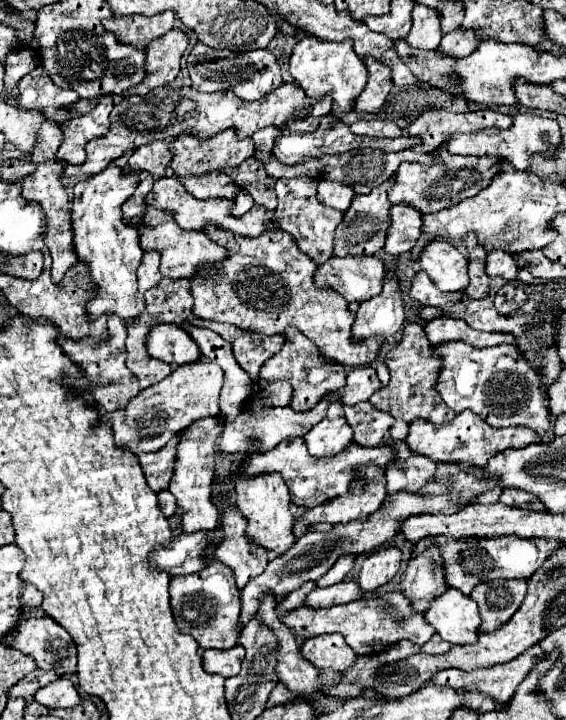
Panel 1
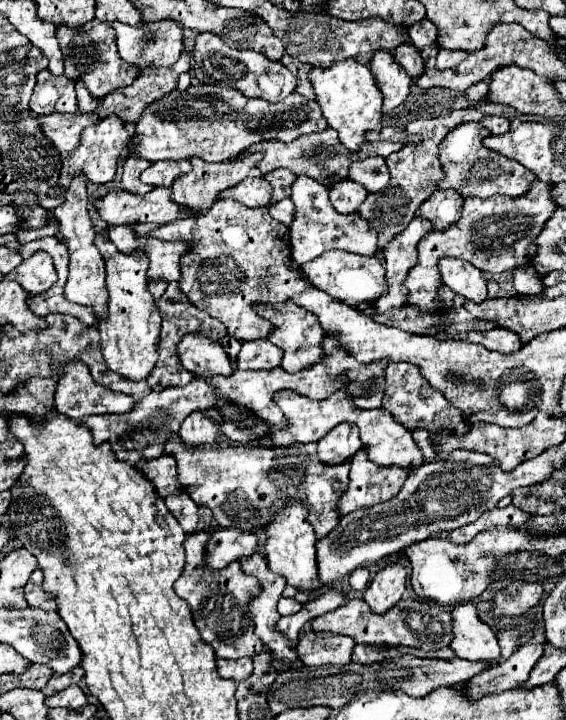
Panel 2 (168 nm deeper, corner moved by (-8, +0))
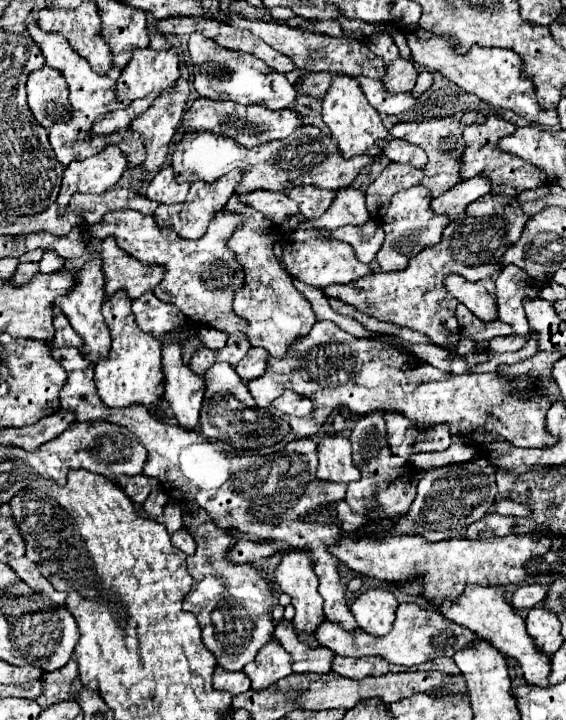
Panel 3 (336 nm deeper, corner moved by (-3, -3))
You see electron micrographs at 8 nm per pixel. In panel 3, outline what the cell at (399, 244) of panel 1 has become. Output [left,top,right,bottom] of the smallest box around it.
[432,178,490,220]

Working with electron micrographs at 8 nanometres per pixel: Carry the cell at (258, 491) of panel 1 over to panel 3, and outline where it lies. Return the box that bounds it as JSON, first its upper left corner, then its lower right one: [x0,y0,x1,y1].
[274,550,324,646]

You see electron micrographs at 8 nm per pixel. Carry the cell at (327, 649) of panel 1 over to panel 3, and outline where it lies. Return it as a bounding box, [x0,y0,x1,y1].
[274,620,334,674]

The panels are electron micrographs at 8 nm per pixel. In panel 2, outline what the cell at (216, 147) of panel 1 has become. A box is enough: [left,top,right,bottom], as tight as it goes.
[171,153,261,217]

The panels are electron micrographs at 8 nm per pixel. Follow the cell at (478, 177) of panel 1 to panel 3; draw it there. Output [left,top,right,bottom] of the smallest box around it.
[460,116,548,198]

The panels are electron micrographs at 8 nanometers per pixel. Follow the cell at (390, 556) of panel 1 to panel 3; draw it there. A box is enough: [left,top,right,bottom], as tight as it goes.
[352,588,398,636]

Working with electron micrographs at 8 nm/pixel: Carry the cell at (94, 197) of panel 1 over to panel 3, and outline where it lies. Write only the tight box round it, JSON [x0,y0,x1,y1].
[94,290,164,408]

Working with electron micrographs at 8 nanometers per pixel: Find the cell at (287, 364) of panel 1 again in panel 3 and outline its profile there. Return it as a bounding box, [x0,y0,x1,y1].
[226,196,316,358]

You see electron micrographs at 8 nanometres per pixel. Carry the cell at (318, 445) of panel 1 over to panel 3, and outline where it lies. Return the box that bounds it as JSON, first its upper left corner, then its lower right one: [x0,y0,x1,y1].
[318,434,360,482]

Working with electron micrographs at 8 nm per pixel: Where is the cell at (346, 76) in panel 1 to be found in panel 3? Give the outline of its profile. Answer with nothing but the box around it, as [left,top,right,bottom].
[322,76,388,158]

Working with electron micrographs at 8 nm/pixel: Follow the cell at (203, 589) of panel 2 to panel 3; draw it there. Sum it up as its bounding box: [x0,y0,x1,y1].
[182,504,274,672]

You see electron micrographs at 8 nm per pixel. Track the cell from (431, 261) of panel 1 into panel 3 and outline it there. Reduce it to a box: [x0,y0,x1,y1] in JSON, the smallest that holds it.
[444,274,496,320]

